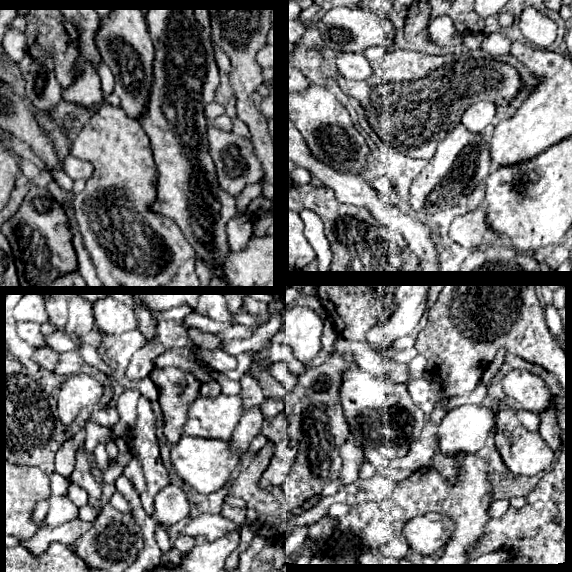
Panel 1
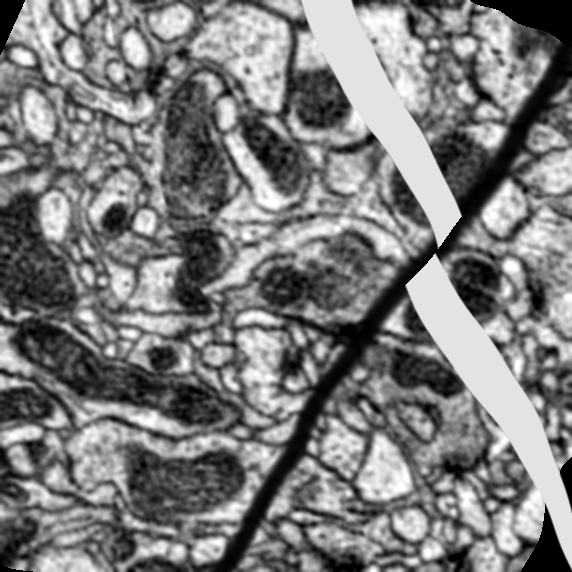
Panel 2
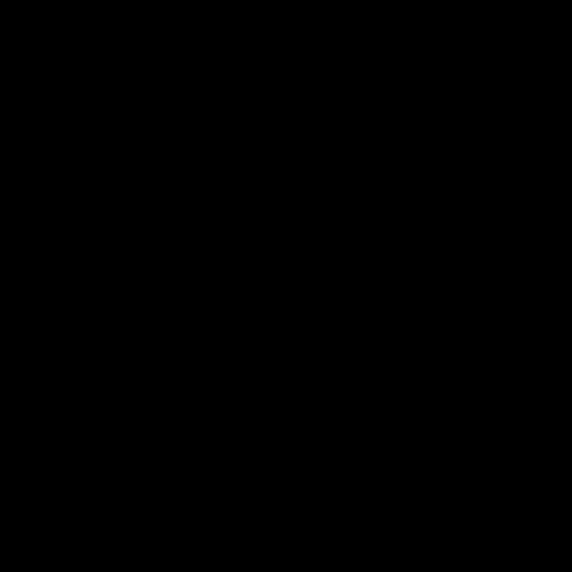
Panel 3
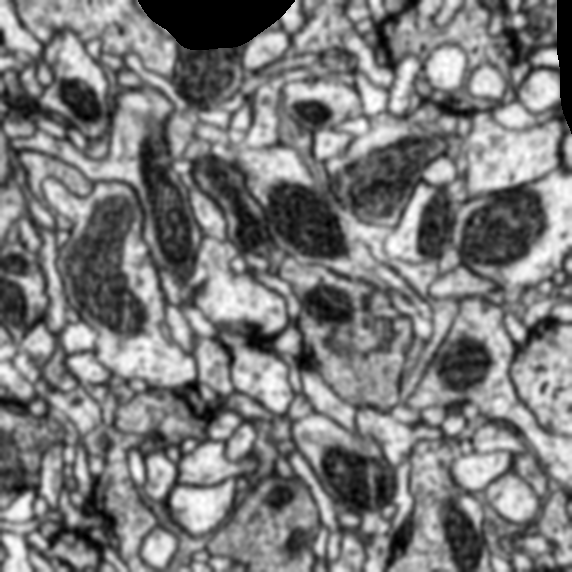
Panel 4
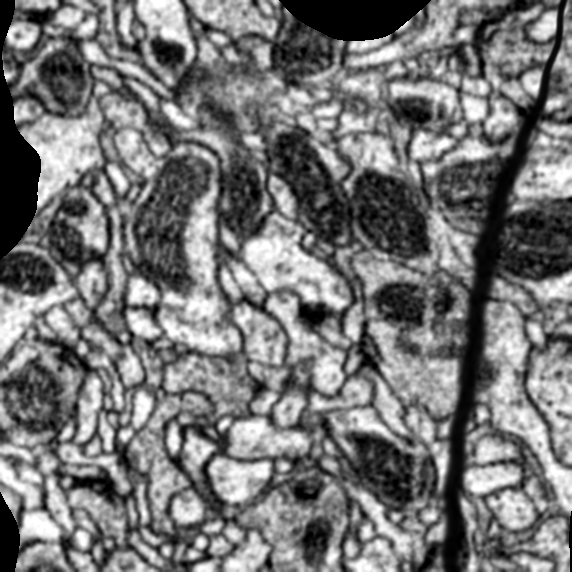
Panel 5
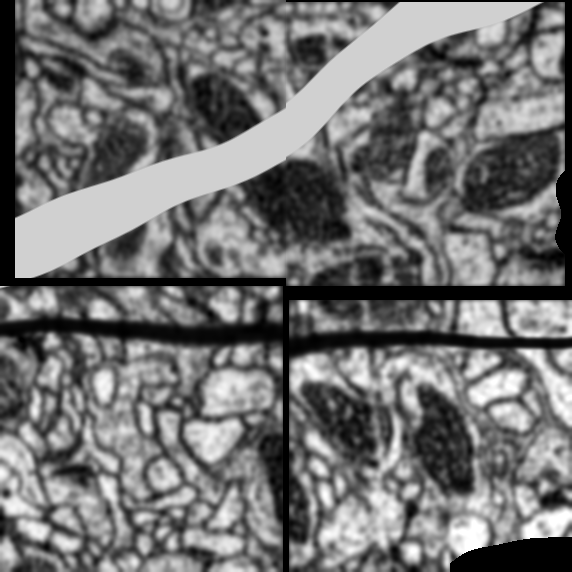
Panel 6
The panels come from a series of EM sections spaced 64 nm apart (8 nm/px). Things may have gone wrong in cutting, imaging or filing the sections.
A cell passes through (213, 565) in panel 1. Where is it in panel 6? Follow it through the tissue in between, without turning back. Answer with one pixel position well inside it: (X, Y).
(232, 510)

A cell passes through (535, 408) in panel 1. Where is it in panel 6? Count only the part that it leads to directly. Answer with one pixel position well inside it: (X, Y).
(479, 362)

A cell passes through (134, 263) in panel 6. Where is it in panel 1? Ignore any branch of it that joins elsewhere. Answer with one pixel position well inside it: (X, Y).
(144, 262)

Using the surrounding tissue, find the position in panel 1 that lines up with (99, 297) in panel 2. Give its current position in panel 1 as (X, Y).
(252, 79)

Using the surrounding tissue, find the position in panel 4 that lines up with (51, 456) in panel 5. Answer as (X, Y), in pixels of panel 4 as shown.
(21, 510)

